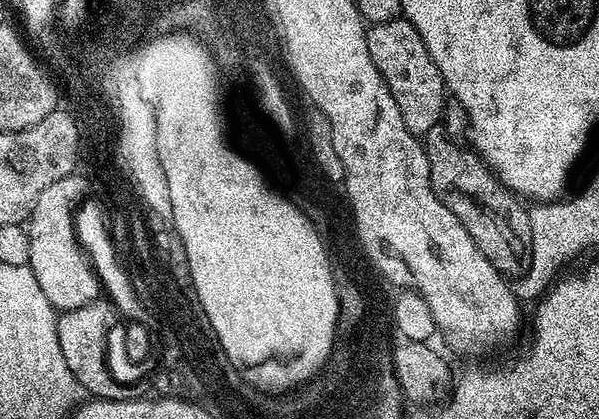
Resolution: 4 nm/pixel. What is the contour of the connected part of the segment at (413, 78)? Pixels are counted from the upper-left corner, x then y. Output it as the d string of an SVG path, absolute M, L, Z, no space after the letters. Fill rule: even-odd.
M405 18L390 20L367 28L367 45L373 66L377 66L385 86L389 86L389 94L393 94L393 102L397 102L397 110L401 110L401 122L405 122L412 136L426 137L433 126L441 123L449 93L433 58L429 58L425 42L421 42L421 34Z

